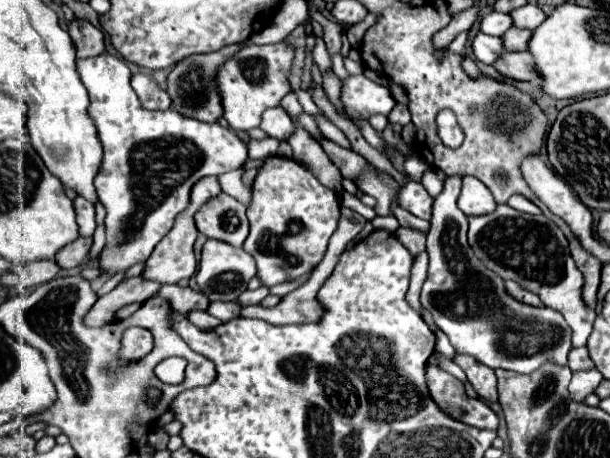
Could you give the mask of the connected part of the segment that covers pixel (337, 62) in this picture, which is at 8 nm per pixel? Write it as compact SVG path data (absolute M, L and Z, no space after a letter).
M341 53L331 56L332 69L341 82L349 76L349 73L344 66L343 59L344 58L342 57Z

